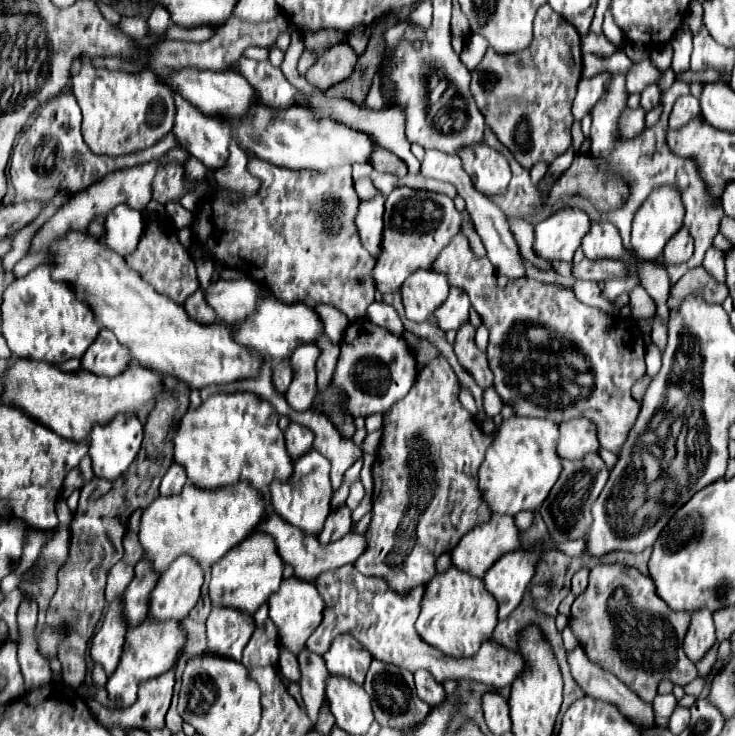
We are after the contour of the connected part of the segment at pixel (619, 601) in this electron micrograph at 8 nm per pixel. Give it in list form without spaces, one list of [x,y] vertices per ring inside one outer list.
[[[622,563],[596,565],[590,571],[586,591],[574,601],[570,613],[570,627],[588,659],[596,661],[604,671],[614,673],[648,703],[654,699],[662,679],[684,687],[698,675],[694,663],[682,649],[688,623],[690,613],[672,611],[656,595],[652,579]]]

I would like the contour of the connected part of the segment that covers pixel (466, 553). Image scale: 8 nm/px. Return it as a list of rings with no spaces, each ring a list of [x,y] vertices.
[[[492,515],[492,519],[488,523],[482,523],[478,527],[474,527],[472,531],[468,531],[468,535],[464,535],[464,539],[460,539],[460,543],[452,549],[452,565],[482,579],[484,573],[492,567],[492,563],[496,559],[500,559],[500,555],[516,551],[520,547],[522,547],[522,531],[516,527],[514,517]]]

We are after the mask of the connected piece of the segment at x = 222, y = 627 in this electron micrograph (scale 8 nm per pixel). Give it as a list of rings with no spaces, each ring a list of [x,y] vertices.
[[[212,607],[206,621],[208,651],[234,661],[242,659],[242,651],[252,637],[256,625],[250,613],[242,613],[230,607]]]

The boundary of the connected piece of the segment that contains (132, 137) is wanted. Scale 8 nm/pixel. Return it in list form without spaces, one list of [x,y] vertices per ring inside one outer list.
[[[82,63],[80,71],[74,71],[72,75],[72,93],[82,109],[82,135],[88,147],[98,155],[122,155],[130,151],[138,151],[142,147],[150,147],[158,139],[162,139],[166,133],[172,131],[174,125],[174,93],[156,79],[156,73],[152,71],[140,71],[140,73],[126,73],[126,71],[110,71],[106,77],[98,75],[98,71],[90,63]]]

